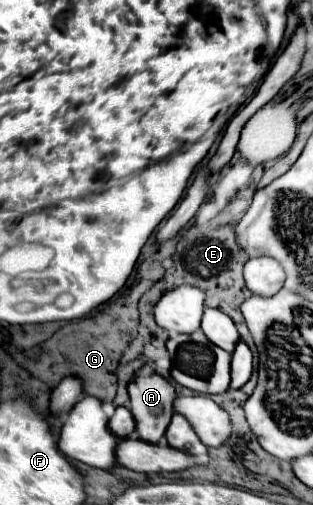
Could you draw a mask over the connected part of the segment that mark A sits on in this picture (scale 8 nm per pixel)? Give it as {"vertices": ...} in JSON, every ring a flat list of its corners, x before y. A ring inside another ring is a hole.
{"vertices":[[137,374,135,380,127,384,127,392,131,396,131,412,133,412,135,422,137,422,139,438,157,444,163,438,163,434,171,422,171,416,173,416,175,388,159,374,149,374,149,376]]}

